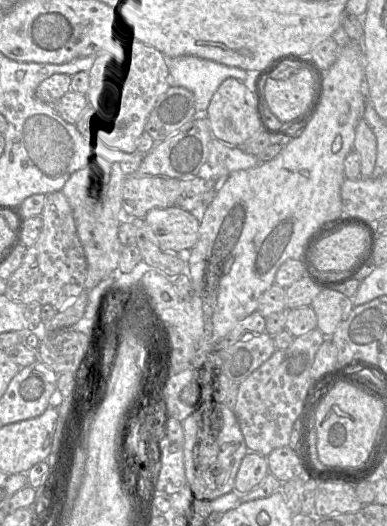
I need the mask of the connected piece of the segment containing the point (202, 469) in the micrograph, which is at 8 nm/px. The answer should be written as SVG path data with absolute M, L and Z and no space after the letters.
M213 399L182 421L187 483L199 500L214 500L235 489L235 479L249 449L234 411Z

